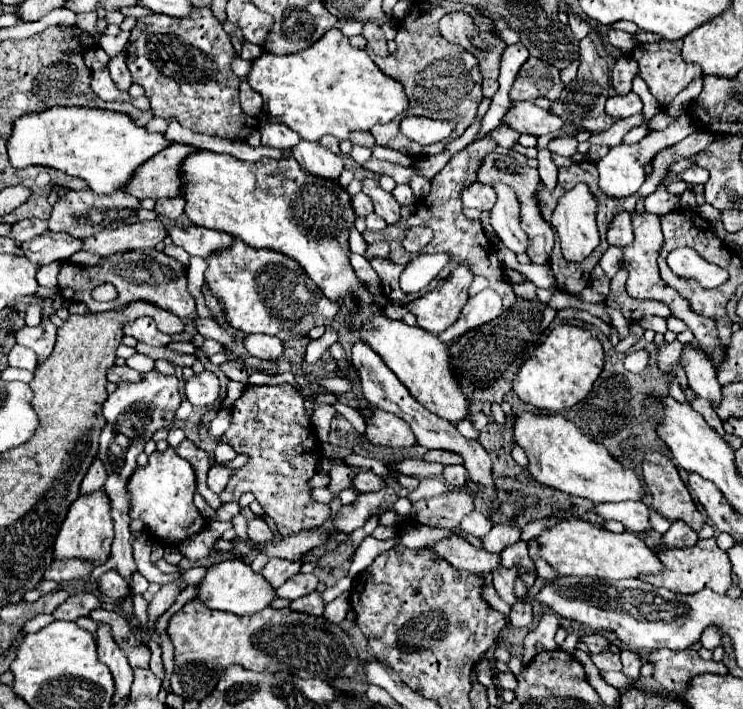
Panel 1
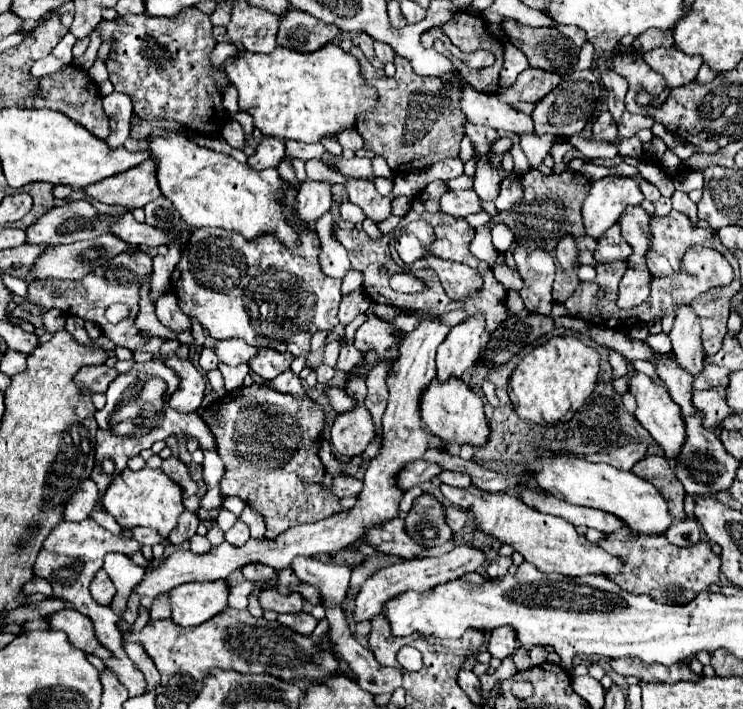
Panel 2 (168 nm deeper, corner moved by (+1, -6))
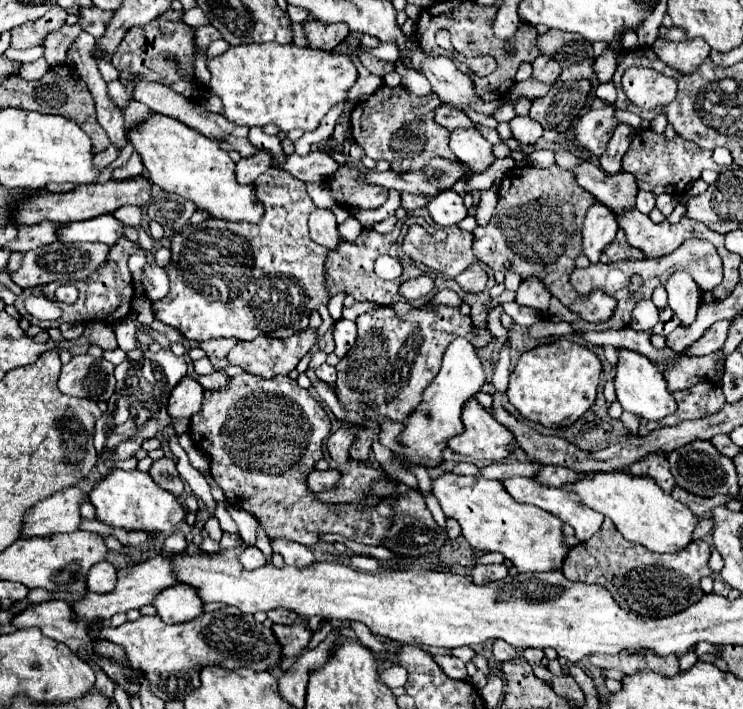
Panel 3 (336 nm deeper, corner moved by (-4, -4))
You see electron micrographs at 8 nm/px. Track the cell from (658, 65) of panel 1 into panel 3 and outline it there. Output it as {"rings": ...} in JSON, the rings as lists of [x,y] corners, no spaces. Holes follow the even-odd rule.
{"rings":[[[658,38],[652,48],[664,64],[682,74],[694,72],[710,54],[710,48],[708,44],[704,44],[704,40],[670,42],[666,38]]]}

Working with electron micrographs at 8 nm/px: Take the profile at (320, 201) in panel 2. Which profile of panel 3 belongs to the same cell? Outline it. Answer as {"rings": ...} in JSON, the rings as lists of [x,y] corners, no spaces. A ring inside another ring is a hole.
{"rings":[[[318,208],[310,214],[310,236],[316,244],[328,250],[336,250],[336,244],[340,244],[340,234],[336,226],[336,216],[330,210]]]}

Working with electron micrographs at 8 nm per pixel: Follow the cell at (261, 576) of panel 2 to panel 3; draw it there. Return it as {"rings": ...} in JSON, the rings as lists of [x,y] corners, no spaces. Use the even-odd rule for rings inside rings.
{"rings":[[[250,546],[240,554],[240,562],[246,570],[254,570],[254,568],[260,568],[266,564],[266,556],[256,546]]]}

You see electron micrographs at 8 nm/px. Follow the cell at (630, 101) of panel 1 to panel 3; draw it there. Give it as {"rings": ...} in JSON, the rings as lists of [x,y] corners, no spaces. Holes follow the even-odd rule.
{"rings":[[[606,106],[600,110],[588,110],[574,126],[574,140],[586,148],[592,156],[602,156],[608,140],[618,126],[616,108]]]}

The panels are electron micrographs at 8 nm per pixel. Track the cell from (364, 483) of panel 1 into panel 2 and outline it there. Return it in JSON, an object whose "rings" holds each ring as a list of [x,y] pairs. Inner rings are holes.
{"rings":[[[339,476],[331,482],[331,492],[337,498],[349,498],[349,496],[357,496],[361,492],[361,480],[353,478],[353,476]]]}

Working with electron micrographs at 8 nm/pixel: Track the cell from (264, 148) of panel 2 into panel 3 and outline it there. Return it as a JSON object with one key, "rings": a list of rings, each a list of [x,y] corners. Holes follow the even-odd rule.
{"rings":[[[266,150],[258,152],[256,156],[252,158],[242,158],[238,164],[236,164],[236,180],[238,184],[254,184],[254,180],[266,172],[270,168],[270,154]]]}

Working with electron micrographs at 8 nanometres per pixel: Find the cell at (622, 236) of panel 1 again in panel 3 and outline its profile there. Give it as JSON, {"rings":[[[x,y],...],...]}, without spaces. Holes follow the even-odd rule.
{"rings":[[[618,230],[616,238],[604,248],[604,252],[600,256],[600,262],[604,262],[604,264],[612,264],[618,260],[644,260],[644,254],[626,242],[622,230]]]}

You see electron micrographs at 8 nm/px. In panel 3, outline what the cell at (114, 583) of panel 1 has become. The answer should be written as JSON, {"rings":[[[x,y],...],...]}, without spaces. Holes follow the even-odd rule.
{"rings":[[[100,562],[94,564],[94,568],[88,570],[86,576],[86,588],[88,592],[96,592],[96,594],[106,594],[112,592],[116,584],[116,568],[110,562]]]}

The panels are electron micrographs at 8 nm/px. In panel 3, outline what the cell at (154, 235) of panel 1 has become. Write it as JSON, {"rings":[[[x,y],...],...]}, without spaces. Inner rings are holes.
{"rings":[[[52,242],[46,246],[40,246],[36,250],[30,250],[24,254],[24,260],[16,272],[10,274],[10,280],[20,286],[22,290],[44,286],[50,282],[76,282],[84,280],[90,272],[94,272],[100,264],[104,264],[104,256],[108,256],[106,244],[64,244],[64,242]]]}

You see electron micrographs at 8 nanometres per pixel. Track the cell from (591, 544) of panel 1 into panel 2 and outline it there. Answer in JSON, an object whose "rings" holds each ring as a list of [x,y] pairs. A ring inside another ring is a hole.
{"rings":[[[441,484],[441,492],[449,502],[475,512],[475,518],[483,532],[495,536],[503,544],[511,544],[517,552],[525,556],[527,562],[535,564],[543,572],[559,572],[563,576],[609,576],[619,574],[619,570],[623,568],[623,558],[607,554],[595,542],[589,542],[583,534],[579,534],[567,520],[543,514],[527,506],[519,496],[509,496],[503,492],[483,492],[475,486],[455,488],[447,484]]]}

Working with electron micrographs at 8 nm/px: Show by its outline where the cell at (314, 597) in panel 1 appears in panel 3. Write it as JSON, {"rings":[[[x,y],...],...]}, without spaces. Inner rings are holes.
{"rings":[[[274,624],[272,632],[276,632],[276,640],[280,640],[280,646],[284,648],[282,652],[284,658],[300,656],[300,652],[310,642],[310,630],[306,624],[294,624],[294,626]]]}

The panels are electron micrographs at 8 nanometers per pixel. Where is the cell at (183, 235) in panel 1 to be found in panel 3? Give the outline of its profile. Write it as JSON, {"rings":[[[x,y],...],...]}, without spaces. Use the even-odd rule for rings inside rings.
{"rings":[[[112,214],[96,216],[96,220],[82,220],[76,224],[64,224],[56,230],[62,242],[102,242],[112,246],[122,236],[122,222]]]}

